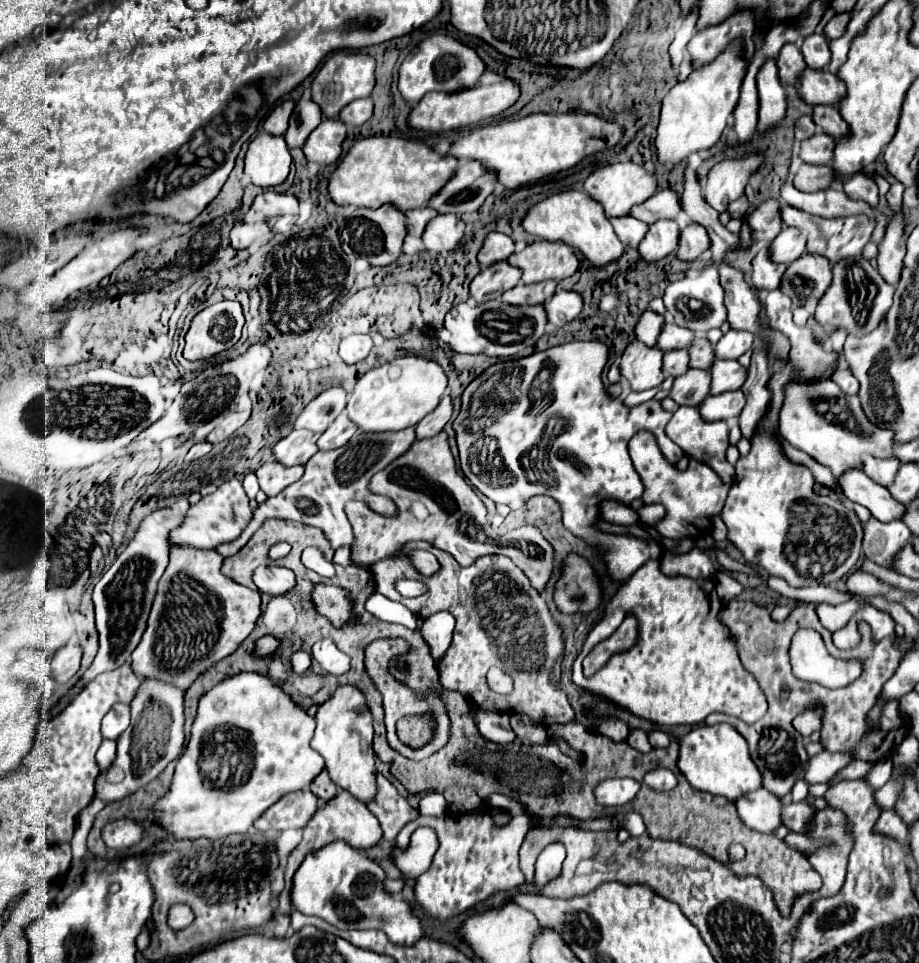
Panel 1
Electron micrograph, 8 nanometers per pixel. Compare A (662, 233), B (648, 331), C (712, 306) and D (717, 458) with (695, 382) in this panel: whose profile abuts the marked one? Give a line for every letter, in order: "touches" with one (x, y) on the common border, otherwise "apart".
A: apart
B: apart
C: apart
D: touches (689, 405)

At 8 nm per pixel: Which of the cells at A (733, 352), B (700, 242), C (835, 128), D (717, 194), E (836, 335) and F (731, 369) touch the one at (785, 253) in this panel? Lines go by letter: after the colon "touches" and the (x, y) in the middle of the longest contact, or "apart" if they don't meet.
A: apart
B: apart
C: apart
D: apart
E: apart
F: apart

